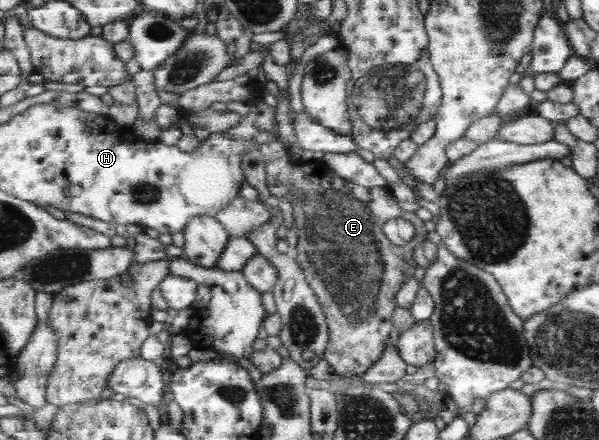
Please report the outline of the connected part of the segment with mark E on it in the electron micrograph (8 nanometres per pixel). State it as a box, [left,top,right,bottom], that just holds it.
[259,141,427,379]

